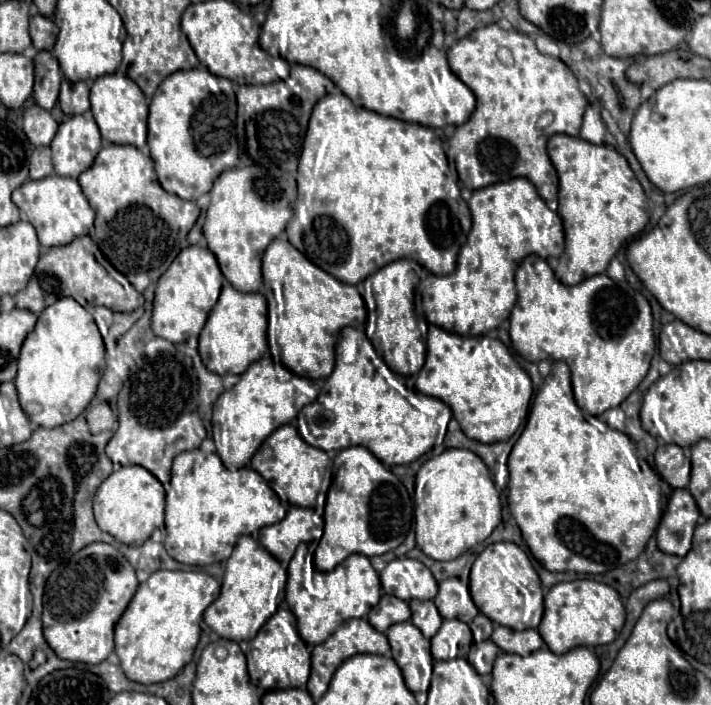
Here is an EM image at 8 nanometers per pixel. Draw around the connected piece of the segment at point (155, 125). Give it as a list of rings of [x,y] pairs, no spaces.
[[[205,68],[179,70],[165,78],[149,104],[147,145],[151,160],[155,162],[155,172],[159,184],[183,200],[197,200],[201,194],[207,194],[213,186],[213,180],[229,168],[235,168],[239,162],[237,156],[237,136],[235,136],[235,88],[227,78],[213,76]]]

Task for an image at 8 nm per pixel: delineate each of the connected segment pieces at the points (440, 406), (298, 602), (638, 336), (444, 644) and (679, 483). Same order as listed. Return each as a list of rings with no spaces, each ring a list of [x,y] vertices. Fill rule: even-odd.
[[[343,328],[335,344],[335,370],[326,378],[325,388],[315,402],[305,406],[297,416],[297,428],[305,442],[321,450],[343,450],[347,446],[365,446],[385,466],[409,464],[428,453],[437,445],[443,445],[452,412],[441,400],[409,389],[403,376],[393,372],[374,349],[365,332],[359,328]]]
[[[314,540],[297,547],[289,563],[289,578],[285,588],[285,600],[297,618],[297,630],[311,646],[325,642],[341,624],[341,620],[365,616],[381,598],[379,576],[369,558],[363,554],[351,554],[331,572],[315,571],[313,558],[318,543],[318,540]]]
[[[527,256],[517,272],[517,304],[509,318],[511,346],[529,362],[539,360],[563,360],[571,368],[573,392],[577,406],[593,416],[603,414],[609,408],[619,406],[645,378],[649,362],[655,352],[653,336],[653,316],[651,306],[645,296],[633,290],[627,282],[613,282],[607,274],[597,274],[587,278],[577,286],[565,286],[555,278],[553,270],[539,256]]]
[[[443,620],[439,632],[431,638],[431,654],[435,660],[451,660],[467,656],[473,644],[471,630],[461,620]]]
[[[661,444],[655,454],[655,469],[661,478],[673,488],[687,488],[689,484],[689,460],[677,444]]]

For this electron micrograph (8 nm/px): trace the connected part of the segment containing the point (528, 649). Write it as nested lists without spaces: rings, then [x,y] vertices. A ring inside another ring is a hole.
[[[495,626],[491,640],[503,652],[519,654],[519,656],[531,654],[531,652],[543,648],[543,638],[539,636],[537,630],[521,630],[521,632],[517,632],[517,630],[511,630],[507,626]]]

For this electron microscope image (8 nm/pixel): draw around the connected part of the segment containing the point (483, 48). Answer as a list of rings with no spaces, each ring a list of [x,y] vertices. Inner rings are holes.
[[[489,24],[483,28],[473,30],[469,36],[455,42],[449,50],[449,66],[451,70],[473,90],[477,98],[477,108],[471,114],[469,122],[456,128],[454,135],[444,143],[446,154],[455,154],[456,170],[459,172],[459,180],[463,186],[477,190],[495,182],[507,182],[511,178],[523,176],[533,182],[537,192],[543,200],[555,200],[557,198],[557,172],[547,158],[545,144],[553,134],[569,134],[579,136],[583,112],[587,106],[587,100],[583,92],[577,88],[575,74],[567,68],[565,62],[559,58],[545,56],[537,50],[533,40],[525,34],[519,34],[515,30],[501,30],[497,24]],[[551,112],[555,116],[553,124],[547,130],[537,128],[539,114]]]

